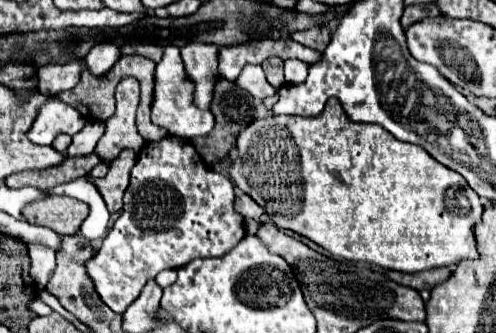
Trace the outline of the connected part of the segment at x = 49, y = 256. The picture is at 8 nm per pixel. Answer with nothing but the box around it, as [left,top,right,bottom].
[27,245,57,289]

